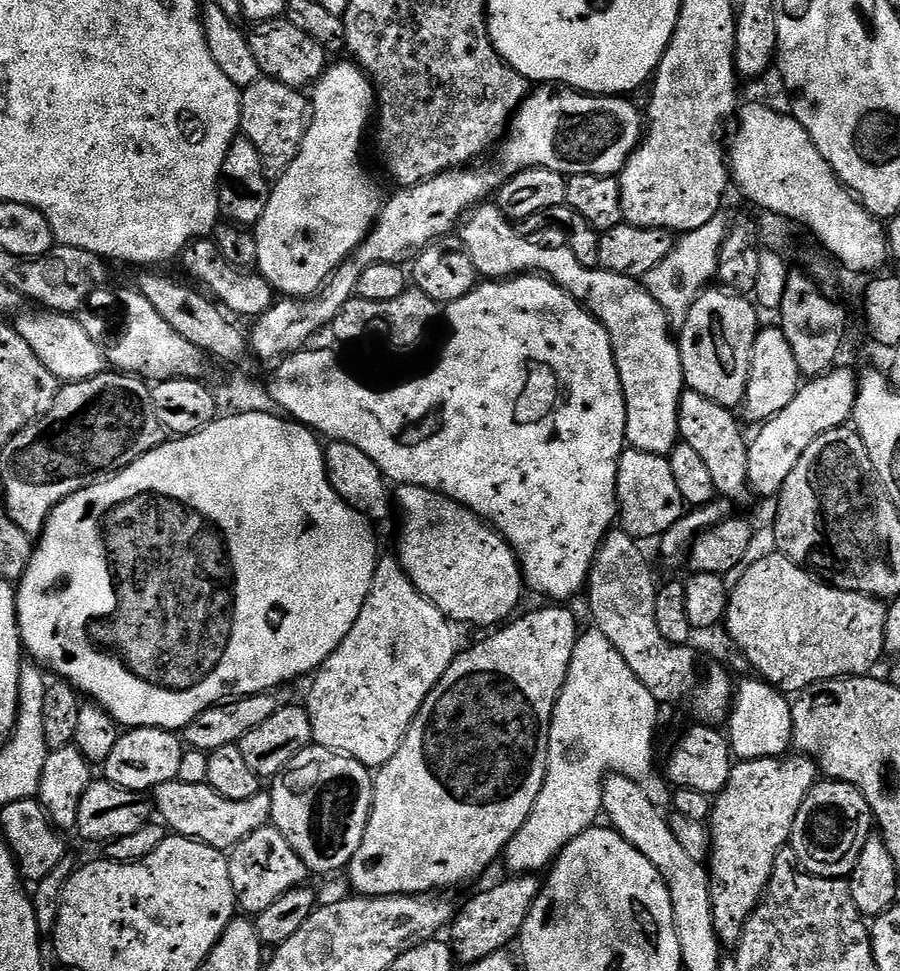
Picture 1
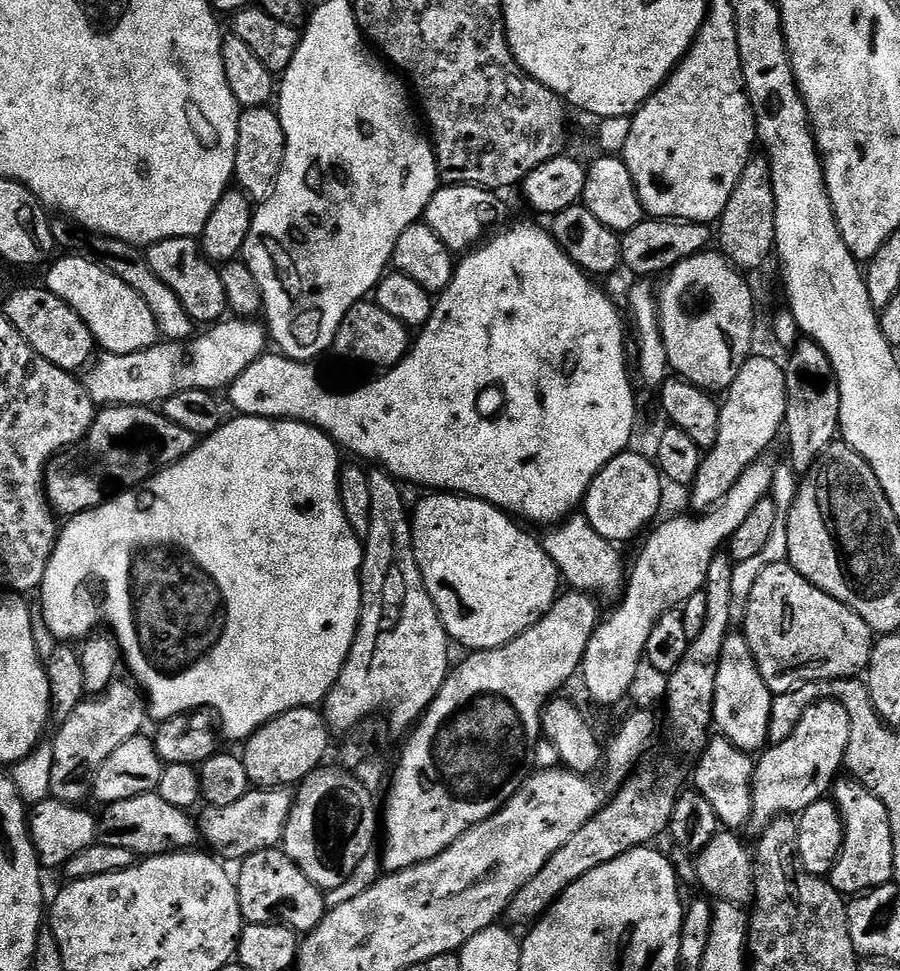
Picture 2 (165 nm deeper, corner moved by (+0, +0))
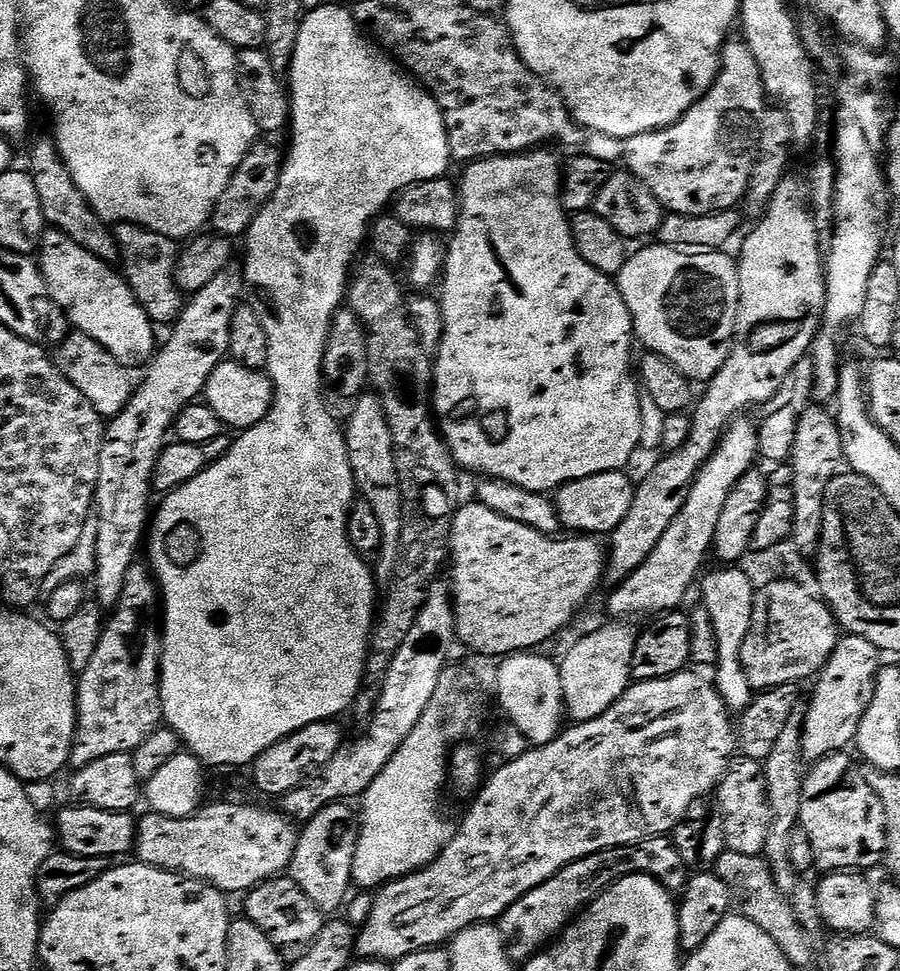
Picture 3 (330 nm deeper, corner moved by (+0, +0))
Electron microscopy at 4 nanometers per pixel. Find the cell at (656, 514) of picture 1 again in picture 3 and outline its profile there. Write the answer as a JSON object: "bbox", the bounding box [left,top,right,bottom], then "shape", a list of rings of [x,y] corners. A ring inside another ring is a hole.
{"bbox":[554,470,636,534],"shape":[[[624,470],[596,472],[586,478],[566,482],[555,489],[554,503],[561,525],[576,534],[610,534],[630,514],[630,502],[634,502],[636,484]]]}

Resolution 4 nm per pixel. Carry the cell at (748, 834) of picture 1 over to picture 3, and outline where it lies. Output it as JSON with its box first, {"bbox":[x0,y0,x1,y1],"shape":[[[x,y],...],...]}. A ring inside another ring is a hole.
{"bbox":[802,635,882,762],"shape":[[[841,635],[837,640],[832,657],[828,659],[828,664],[815,677],[814,685],[816,689],[812,692],[812,701],[804,712],[804,733],[802,734],[802,750],[805,761],[815,762],[824,759],[825,756],[835,756],[843,753],[844,748],[853,743],[858,734],[858,726],[870,698],[874,698],[874,686],[876,685],[876,675],[882,667],[882,653],[874,646],[874,642],[866,642],[866,638],[861,636]]]}

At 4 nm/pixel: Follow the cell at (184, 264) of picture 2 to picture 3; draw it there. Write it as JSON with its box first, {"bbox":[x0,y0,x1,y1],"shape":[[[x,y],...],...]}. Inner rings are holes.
{"bbox":[115,224,186,325],"shape":[[[120,224],[115,233],[116,240],[120,243],[122,275],[132,287],[137,302],[144,305],[153,325],[175,324],[186,303],[185,293],[181,292],[176,284],[177,241],[149,228],[141,228],[138,224]]]}

